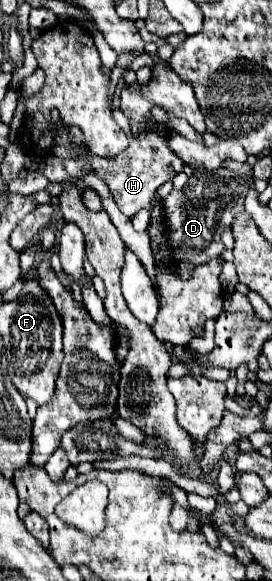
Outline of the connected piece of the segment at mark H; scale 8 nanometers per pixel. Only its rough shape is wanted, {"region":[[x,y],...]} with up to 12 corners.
{"region":[[156,124],[90,166],[128,218],[184,168]]}

